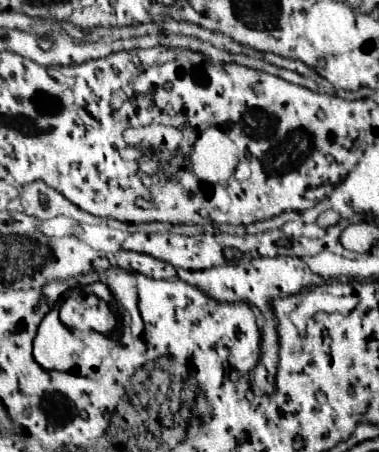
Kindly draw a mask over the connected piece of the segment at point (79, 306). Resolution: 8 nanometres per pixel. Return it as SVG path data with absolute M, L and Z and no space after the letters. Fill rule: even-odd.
M87 290L71 294L63 302L59 316L63 324L79 332L97 330L97 332L109 334L117 326L117 318L113 316L107 302L103 302L95 294L89 294Z

